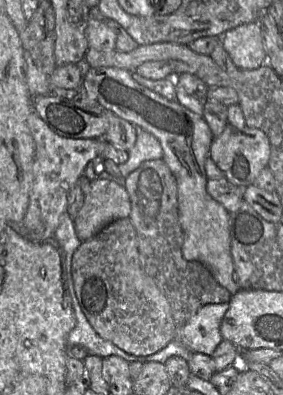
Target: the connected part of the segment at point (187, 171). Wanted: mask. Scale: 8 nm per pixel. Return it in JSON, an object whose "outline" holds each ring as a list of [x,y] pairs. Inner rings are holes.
{"outline":[[[91,67],[84,75],[82,86],[95,103],[116,116],[131,122],[151,133],[160,143],[162,160],[174,175],[177,183],[178,216],[184,233],[182,254],[186,260],[198,261],[205,265],[216,281],[232,295],[240,290],[235,279],[234,263],[231,254],[229,212],[207,192],[208,177],[205,172],[205,160],[210,157],[210,146],[215,139],[208,124],[202,116],[181,105],[176,100],[168,100],[160,94],[139,84],[133,72],[112,67]]]}

